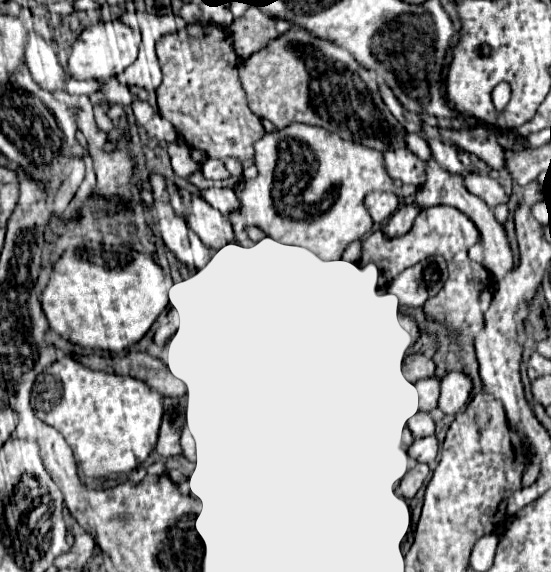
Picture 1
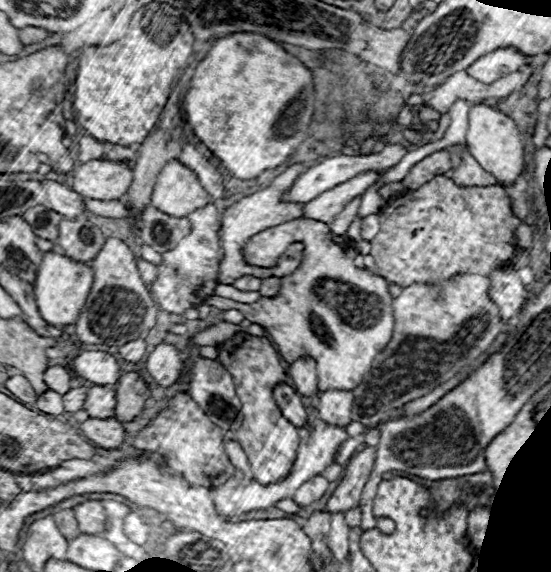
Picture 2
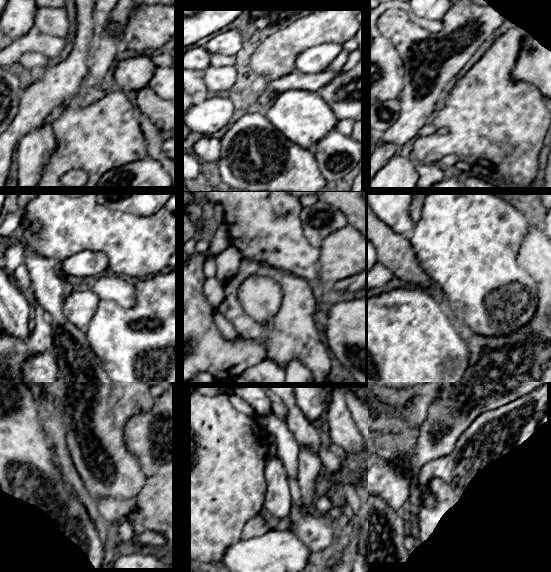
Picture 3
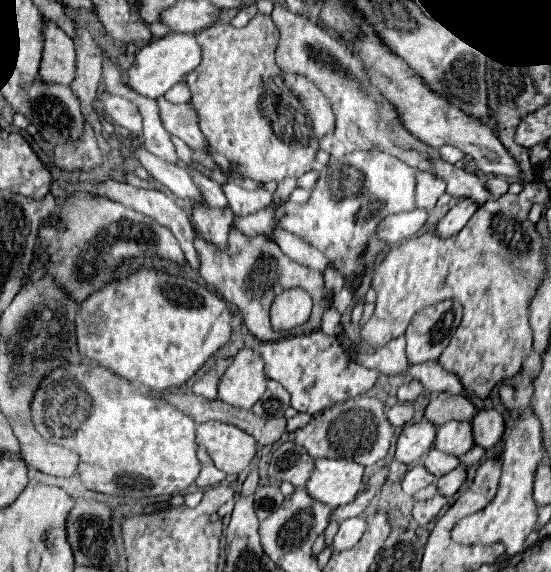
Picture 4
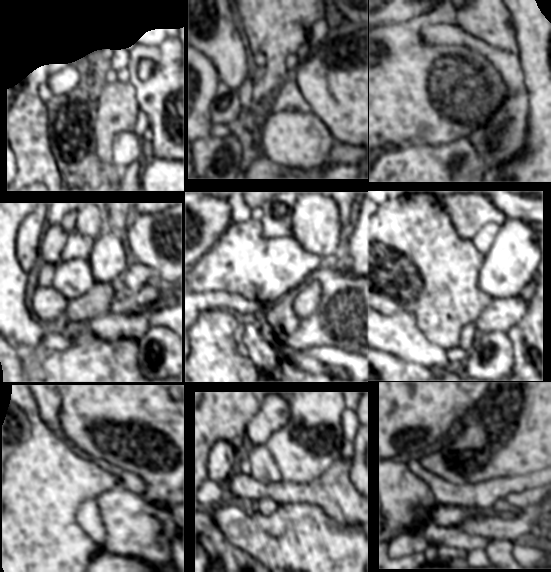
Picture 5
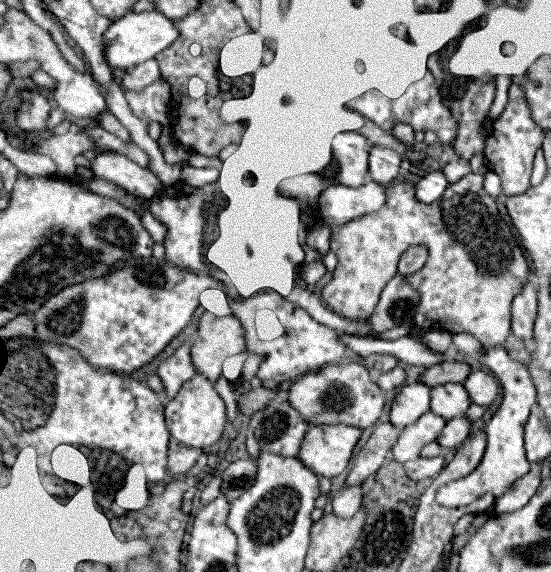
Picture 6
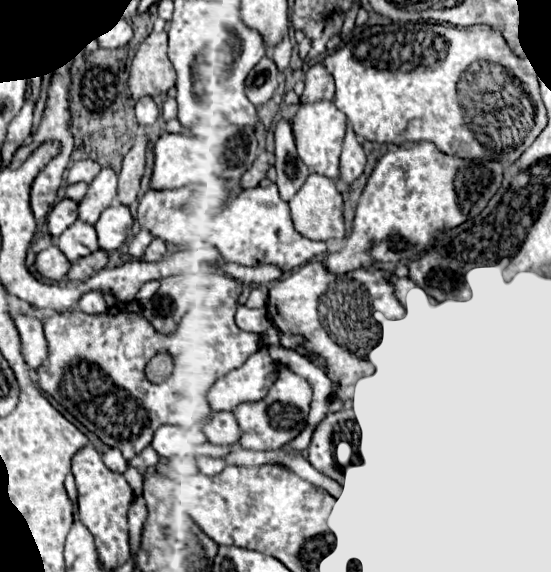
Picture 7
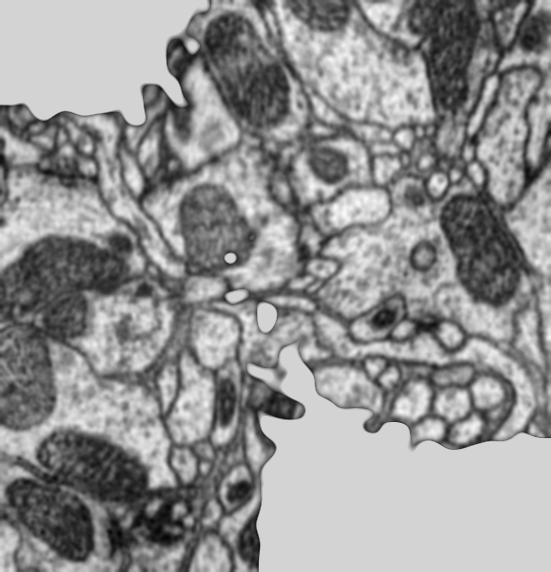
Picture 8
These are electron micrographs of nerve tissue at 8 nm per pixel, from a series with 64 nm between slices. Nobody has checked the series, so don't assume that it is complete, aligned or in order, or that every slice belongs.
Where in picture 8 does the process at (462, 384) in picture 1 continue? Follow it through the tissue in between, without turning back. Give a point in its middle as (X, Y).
(488, 391)

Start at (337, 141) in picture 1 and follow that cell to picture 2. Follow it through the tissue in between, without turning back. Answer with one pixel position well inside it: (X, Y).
(341, 334)

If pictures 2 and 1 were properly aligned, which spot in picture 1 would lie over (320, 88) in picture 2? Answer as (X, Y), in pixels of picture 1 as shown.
(85, 243)

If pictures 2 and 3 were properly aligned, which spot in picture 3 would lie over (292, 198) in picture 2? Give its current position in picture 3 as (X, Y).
(295, 345)

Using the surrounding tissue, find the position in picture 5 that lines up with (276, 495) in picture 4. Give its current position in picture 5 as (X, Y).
(217, 115)

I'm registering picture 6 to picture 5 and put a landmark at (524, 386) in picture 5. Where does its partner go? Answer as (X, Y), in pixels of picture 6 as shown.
(22, 274)

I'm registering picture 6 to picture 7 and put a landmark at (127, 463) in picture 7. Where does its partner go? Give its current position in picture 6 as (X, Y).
(476, 174)

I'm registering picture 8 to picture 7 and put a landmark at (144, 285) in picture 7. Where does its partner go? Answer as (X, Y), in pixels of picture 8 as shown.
(400, 337)

